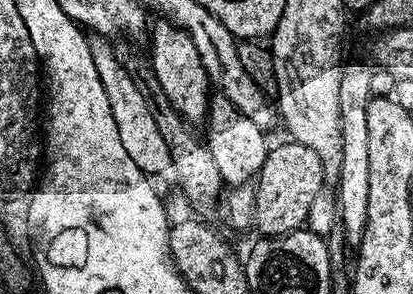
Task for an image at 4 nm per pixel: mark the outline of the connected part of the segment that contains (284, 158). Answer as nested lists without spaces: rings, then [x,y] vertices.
[[[292,140],[270,147],[254,187],[253,226],[258,235],[275,238],[302,229],[314,199],[325,188],[326,180],[322,161],[312,148]]]

